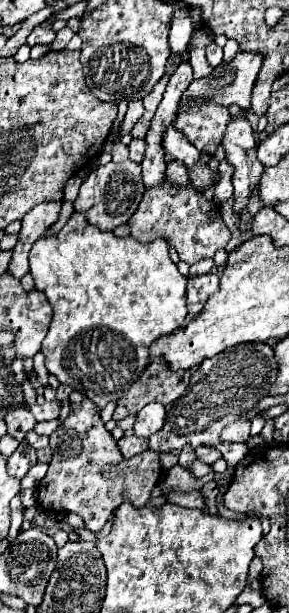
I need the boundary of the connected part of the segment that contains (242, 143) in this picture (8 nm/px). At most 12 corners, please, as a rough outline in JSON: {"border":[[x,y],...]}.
{"border":[[247,118],[223,136],[233,166],[233,208],[239,218],[265,166]]}

